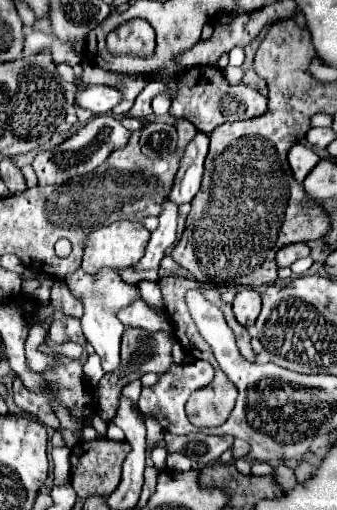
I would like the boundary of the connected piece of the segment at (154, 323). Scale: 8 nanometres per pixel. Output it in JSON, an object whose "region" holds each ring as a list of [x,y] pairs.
{"region":[[[135,300],[129,308],[119,310],[117,318],[126,327],[145,328],[149,332],[167,330],[173,334],[173,326],[171,326],[171,320],[167,320],[167,314],[155,314],[149,306],[145,306],[143,300]]]}

